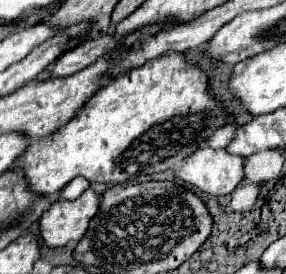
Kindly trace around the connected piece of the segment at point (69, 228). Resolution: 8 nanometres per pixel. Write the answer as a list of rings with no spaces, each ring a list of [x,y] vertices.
[[[85,190],[77,200],[59,200],[41,216],[41,236],[47,246],[65,246],[79,242],[87,232],[91,218],[99,210],[99,194]]]

